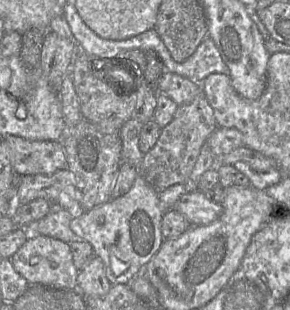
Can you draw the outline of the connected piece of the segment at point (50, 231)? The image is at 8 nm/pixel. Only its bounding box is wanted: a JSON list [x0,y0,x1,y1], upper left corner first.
[20,208,80,244]

